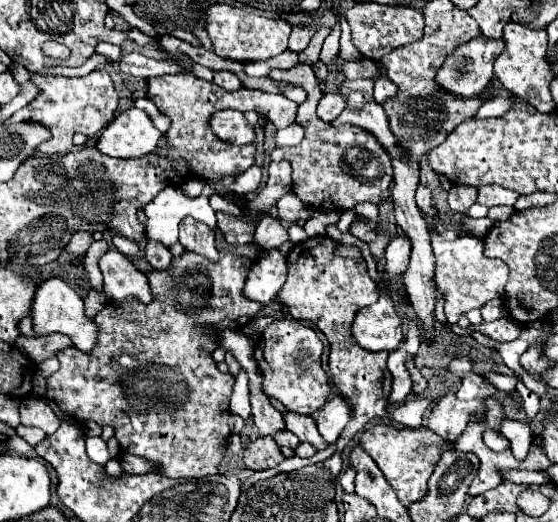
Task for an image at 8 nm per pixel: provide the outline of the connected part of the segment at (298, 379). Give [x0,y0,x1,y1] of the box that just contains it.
[254,319,332,415]

